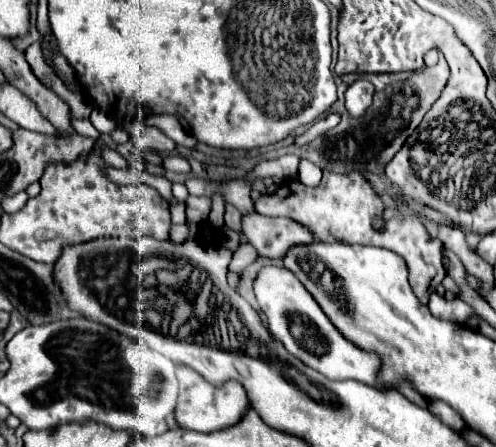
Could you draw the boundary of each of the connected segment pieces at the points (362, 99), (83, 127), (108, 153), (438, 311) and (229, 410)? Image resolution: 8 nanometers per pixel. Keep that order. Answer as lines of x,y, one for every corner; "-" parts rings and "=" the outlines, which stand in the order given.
356,80
346,90
346,110
352,118
360,118
372,104
374,86
368,80
=
74,120
72,122
74,124
74,128
76,128
76,132
80,132
80,134
84,134
84,136
90,136
90,138
98,138
98,130
94,128
94,124
90,122
90,120
=
99,147
99,149
102,158
109,166
120,169
128,168
126,160
116,151
104,147
=
436,292
430,296
428,308
436,318
450,320
450,322
462,322
462,324
474,314
474,310
468,304
464,304
460,298
446,300
444,296
440,296
=
176,366
176,376
180,380
180,396
176,406
176,420
180,428
194,428
194,430
218,430
218,428
230,428
238,424
246,416
246,408
250,406
246,390
242,384
230,380
230,384
224,386
212,386
206,382
200,374
186,366

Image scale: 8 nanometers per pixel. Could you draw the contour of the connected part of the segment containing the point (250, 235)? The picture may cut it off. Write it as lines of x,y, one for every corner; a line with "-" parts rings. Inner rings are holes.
256,210
242,216
242,234
266,258
284,258
290,248
314,242
314,236
294,220
266,218

